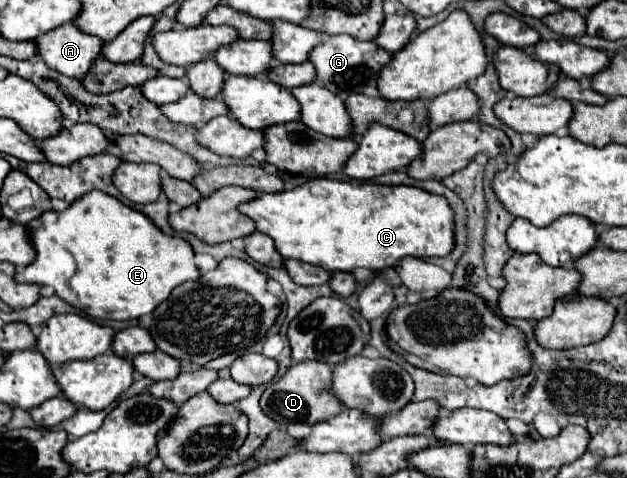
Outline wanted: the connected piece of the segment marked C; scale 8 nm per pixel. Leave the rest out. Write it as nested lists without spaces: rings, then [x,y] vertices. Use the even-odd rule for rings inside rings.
[[[314,177],[290,191],[258,195],[256,199],[242,203],[238,211],[254,219],[256,231],[274,239],[274,247],[284,259],[300,259],[326,271],[352,271],[356,267],[382,271],[394,267],[402,257],[444,257],[454,247],[454,215],[450,205],[446,199],[418,187],[388,187],[376,183],[354,185],[348,181]]]

